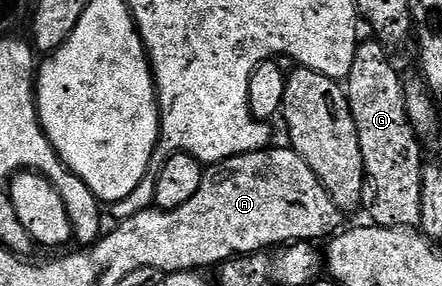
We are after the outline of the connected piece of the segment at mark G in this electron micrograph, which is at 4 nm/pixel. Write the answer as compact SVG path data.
M377 40L361 41L354 52L354 64L346 79L346 93L354 124L358 128L358 144L364 161L364 191L362 192L362 210L368 213L373 223L386 228L419 227L422 216L422 186L426 159L420 151L422 145L416 130L412 127L410 116L406 112L404 82L396 71L394 63L388 59L390 50Z

